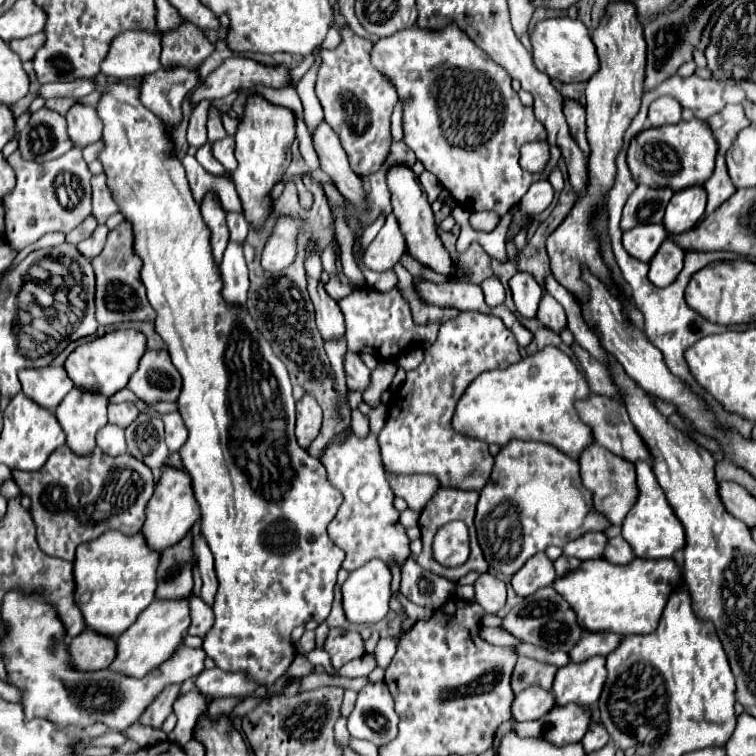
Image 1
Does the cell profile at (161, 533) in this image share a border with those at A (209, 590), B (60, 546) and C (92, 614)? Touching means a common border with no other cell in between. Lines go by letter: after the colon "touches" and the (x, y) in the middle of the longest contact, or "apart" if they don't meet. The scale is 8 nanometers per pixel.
A: touches (193, 524)
B: touches (146, 506)
C: touches (147, 545)

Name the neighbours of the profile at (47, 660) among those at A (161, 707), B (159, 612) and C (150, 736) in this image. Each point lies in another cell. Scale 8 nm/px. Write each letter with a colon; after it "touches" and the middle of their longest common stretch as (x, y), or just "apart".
A: touches (160, 692)
B: touches (148, 672)
C: touches (129, 725)

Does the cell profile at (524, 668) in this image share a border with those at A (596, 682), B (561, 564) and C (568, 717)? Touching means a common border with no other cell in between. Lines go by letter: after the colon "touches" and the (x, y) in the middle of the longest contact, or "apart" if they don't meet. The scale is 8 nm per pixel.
A: touches (553, 679)
B: apart
C: apart

